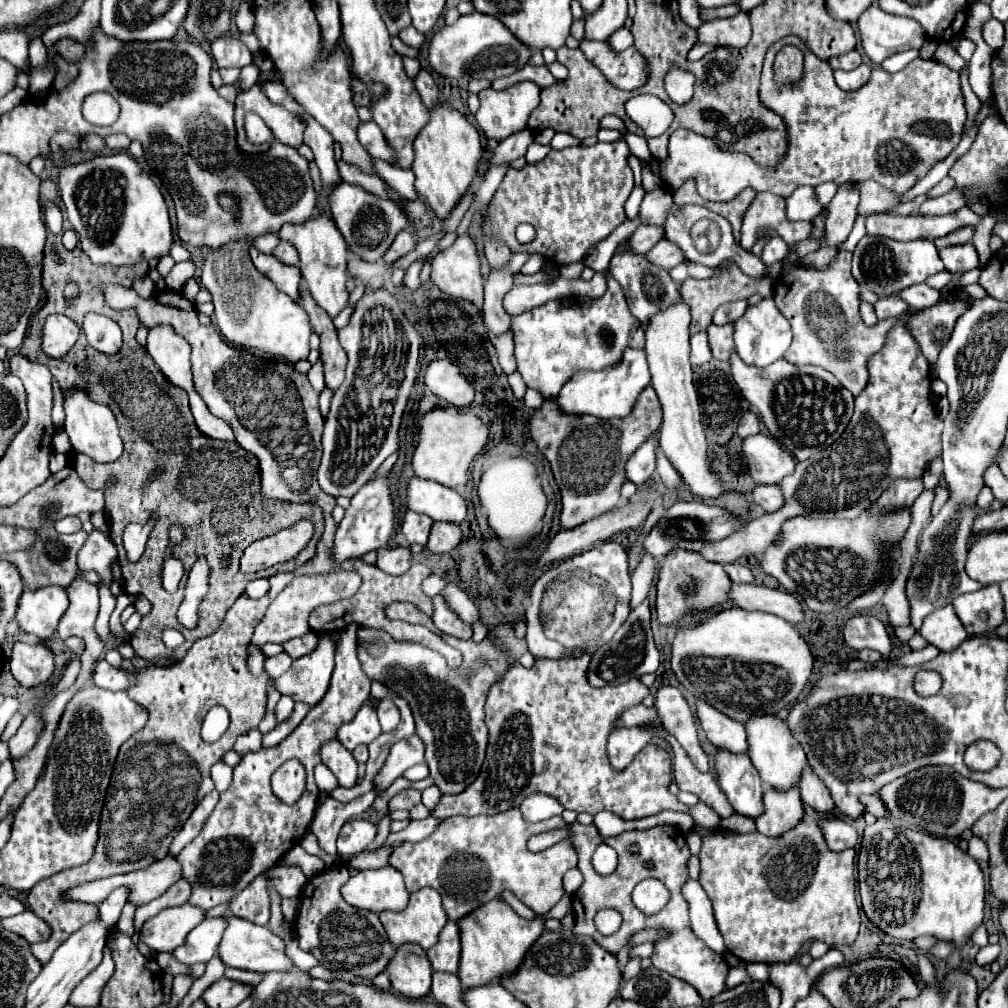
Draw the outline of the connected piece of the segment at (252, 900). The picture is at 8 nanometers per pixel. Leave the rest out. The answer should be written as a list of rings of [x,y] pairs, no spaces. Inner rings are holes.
[[[258,875],[252,885],[248,885],[236,899],[230,903],[230,911],[242,919],[262,921],[264,925],[270,919],[270,893],[266,891],[264,875]]]

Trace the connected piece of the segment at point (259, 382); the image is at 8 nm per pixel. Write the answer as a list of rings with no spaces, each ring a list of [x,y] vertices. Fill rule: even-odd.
[[[106,285],[104,293],[106,303],[112,309],[134,307],[140,323],[148,329],[156,325],[172,325],[176,333],[188,341],[188,345],[192,347],[190,363],[194,375],[194,389],[208,405],[210,413],[224,419],[232,427],[238,445],[256,455],[260,463],[260,489],[264,497],[284,499],[290,503],[314,503],[322,507],[326,527],[322,539],[318,541],[316,555],[302,567],[302,571],[332,571],[334,563],[328,557],[336,533],[336,523],[330,513],[336,501],[332,495],[326,495],[316,481],[316,469],[322,457],[320,441],[324,419],[318,413],[318,393],[308,383],[306,375],[296,373],[290,365],[270,363],[244,349],[230,347],[220,337],[216,325],[202,325],[198,321],[196,307],[186,297],[174,291],[162,291],[154,293],[150,299],[142,299],[132,289]]]

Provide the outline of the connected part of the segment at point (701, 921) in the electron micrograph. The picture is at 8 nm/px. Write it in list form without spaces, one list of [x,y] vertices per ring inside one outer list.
[[[688,879],[680,891],[684,893],[684,899],[690,905],[690,927],[692,927],[692,931],[710,949],[714,949],[716,953],[724,953],[726,947],[724,947],[724,941],[722,941],[720,931],[716,927],[710,899],[704,893],[704,889],[700,887],[700,883],[696,879]]]

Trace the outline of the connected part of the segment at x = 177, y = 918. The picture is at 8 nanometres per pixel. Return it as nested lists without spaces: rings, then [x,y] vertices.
[[[180,905],[162,909],[158,915],[150,917],[142,931],[140,941],[146,943],[152,951],[172,951],[184,943],[186,935],[192,927],[196,927],[204,919],[204,911],[194,905]]]

